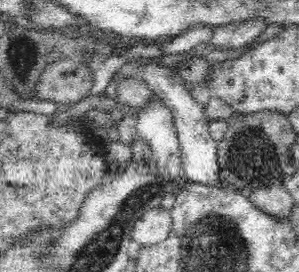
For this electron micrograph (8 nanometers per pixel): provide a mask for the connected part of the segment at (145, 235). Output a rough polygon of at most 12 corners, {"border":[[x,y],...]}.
{"border":[[170,210],[144,211],[130,231],[134,250],[169,237]]}

